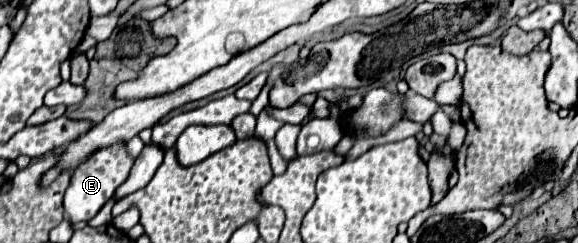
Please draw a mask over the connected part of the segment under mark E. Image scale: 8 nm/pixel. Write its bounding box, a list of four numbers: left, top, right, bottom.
[63,144,133,224]

